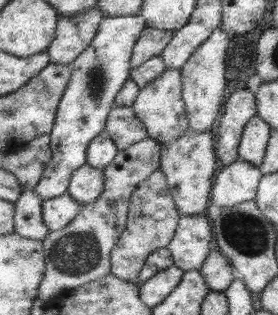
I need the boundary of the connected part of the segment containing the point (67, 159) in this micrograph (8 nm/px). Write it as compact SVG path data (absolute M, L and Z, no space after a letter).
M105 16L91 45L71 64L74 70L59 104L51 136L52 160L46 165L35 191L44 199L68 193L72 175L88 162L91 142L107 129L107 120L123 86L130 80L136 43L147 28L147 19L136 16Z

